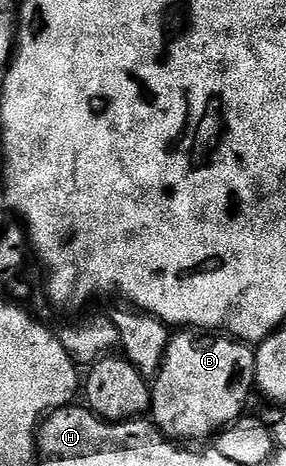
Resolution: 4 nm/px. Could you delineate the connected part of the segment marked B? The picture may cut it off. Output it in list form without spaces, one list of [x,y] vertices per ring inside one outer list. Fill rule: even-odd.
[[[178,331],[173,334],[162,360],[162,369],[153,378],[150,391],[149,416],[167,437],[178,443],[206,441],[234,424],[243,416],[246,400],[254,384],[254,349],[230,335],[203,335],[198,331]]]

